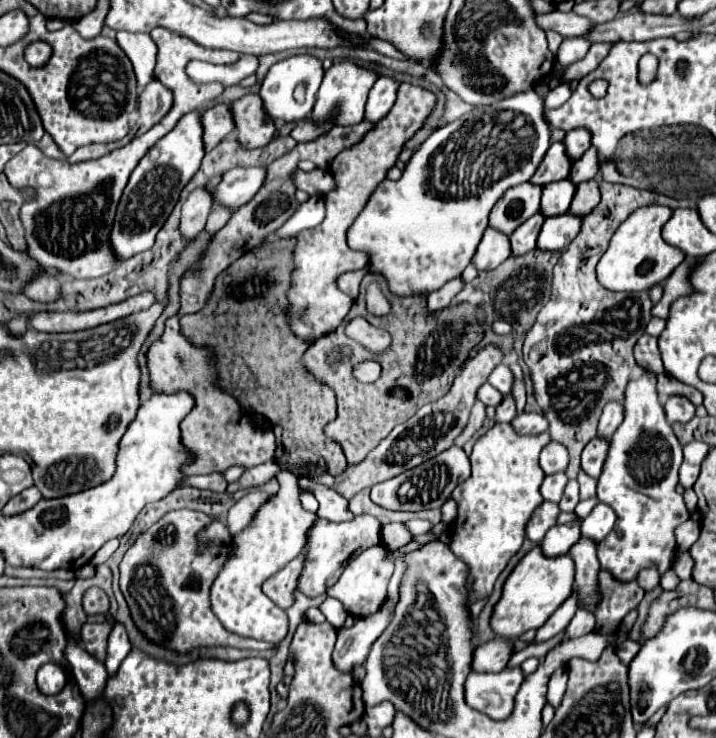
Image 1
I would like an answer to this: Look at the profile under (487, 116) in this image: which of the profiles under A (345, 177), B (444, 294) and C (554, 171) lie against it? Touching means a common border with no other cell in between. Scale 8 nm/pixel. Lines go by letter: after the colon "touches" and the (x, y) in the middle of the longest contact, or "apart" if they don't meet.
A: touches (353, 223)
B: touches (443, 285)
C: touches (541, 161)

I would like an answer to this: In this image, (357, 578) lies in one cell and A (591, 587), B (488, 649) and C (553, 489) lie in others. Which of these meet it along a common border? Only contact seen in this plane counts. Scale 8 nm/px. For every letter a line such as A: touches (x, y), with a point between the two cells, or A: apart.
A: apart
B: apart
C: apart

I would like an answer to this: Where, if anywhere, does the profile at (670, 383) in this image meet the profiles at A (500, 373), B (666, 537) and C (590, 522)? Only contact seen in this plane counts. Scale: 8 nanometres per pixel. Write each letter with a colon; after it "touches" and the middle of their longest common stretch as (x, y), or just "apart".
A: apart
B: touches (656, 387)
C: apart

